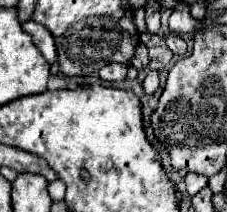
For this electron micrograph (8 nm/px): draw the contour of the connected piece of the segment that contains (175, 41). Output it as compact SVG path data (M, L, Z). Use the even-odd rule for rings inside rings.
M168 34L166 44L168 44L168 48L170 48L174 54L178 54L178 56L184 56L184 54L186 54L186 42L184 42L180 36Z

